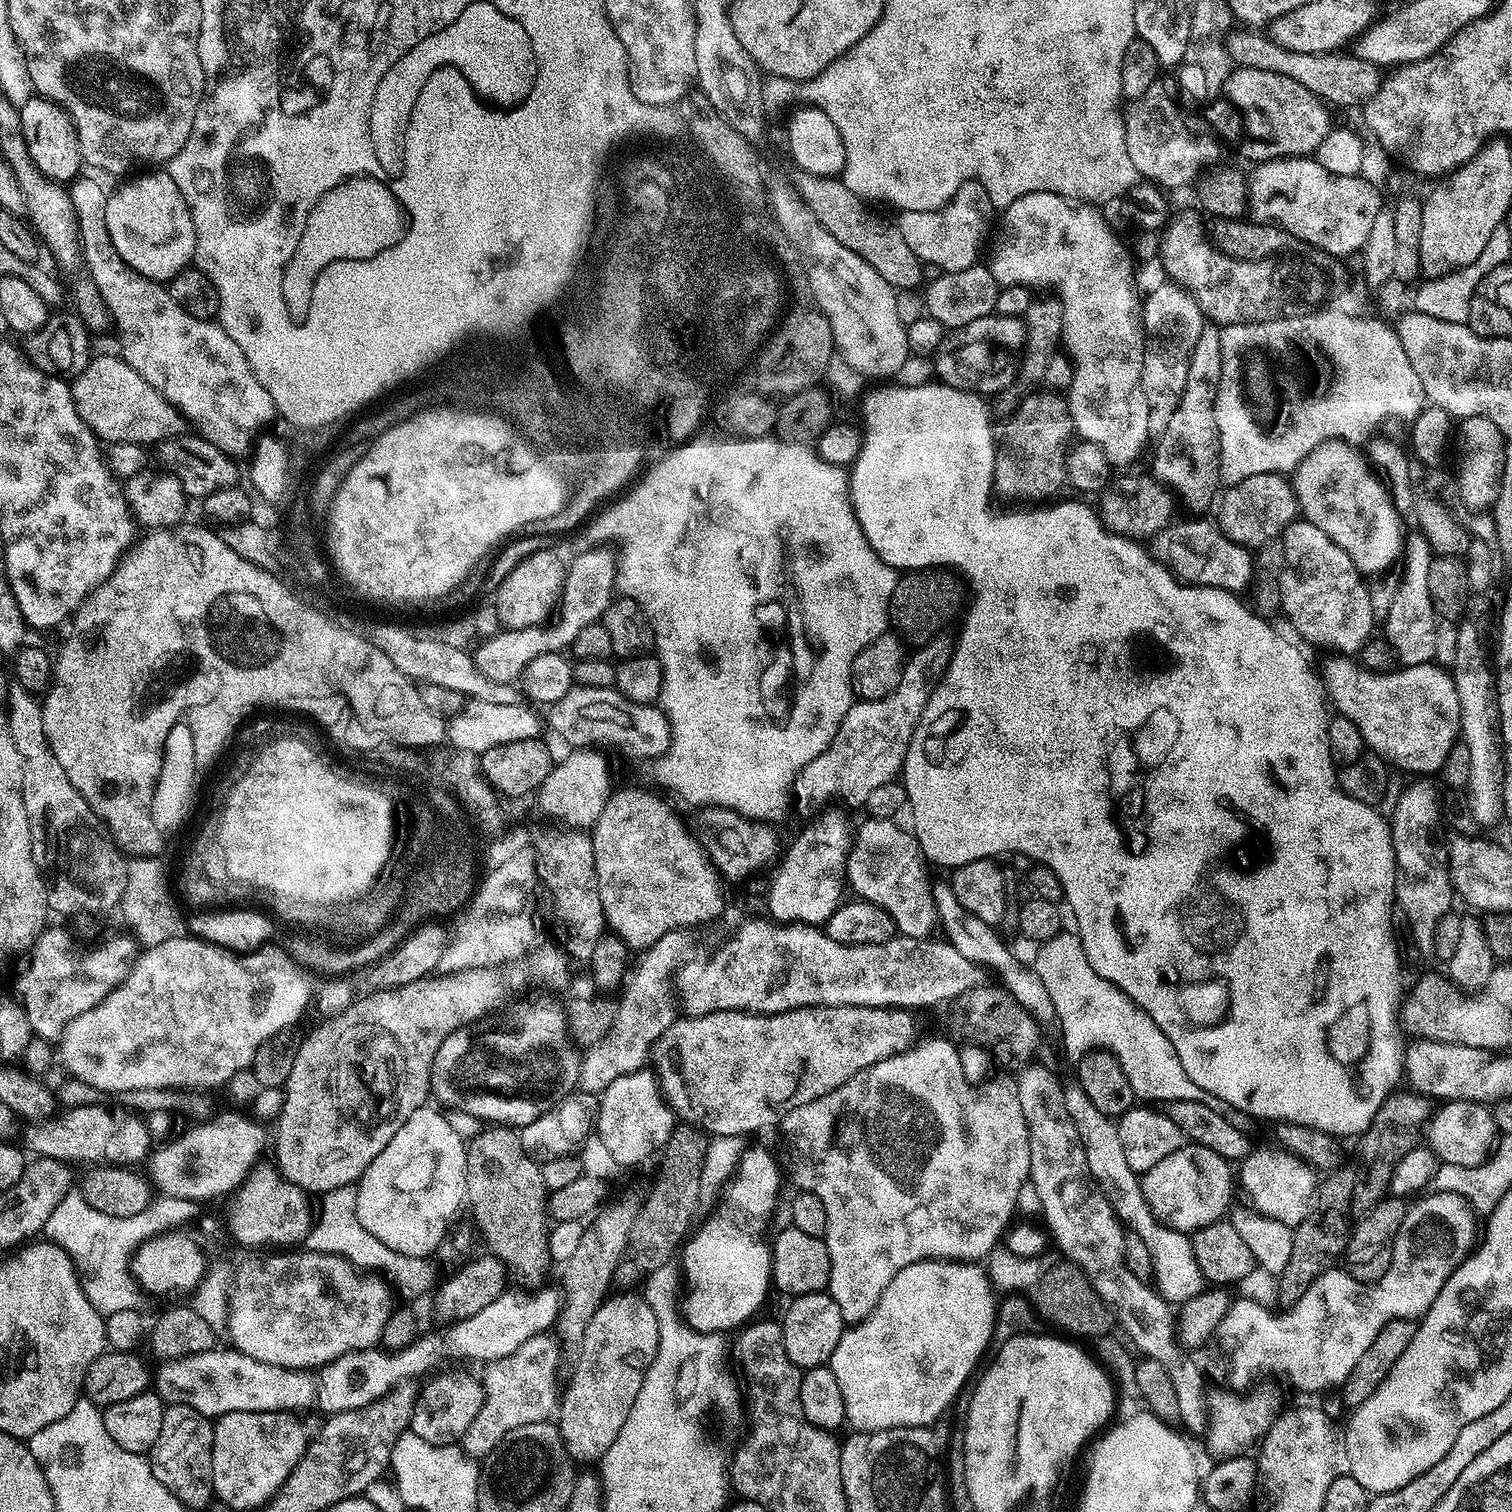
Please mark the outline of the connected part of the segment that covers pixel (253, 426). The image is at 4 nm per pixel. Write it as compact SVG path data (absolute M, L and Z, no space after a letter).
M80 178L71 185L72 201L74 202L74 210L78 218L78 230L80 231L80 245L84 248L84 267L87 275L91 276L94 286L98 286L98 290L102 294L102 298L108 307L108 315L111 323L116 328L116 336L120 339L119 355L129 364L134 370L142 376L142 378L154 387L180 412L185 421L189 425L192 424L197 433L209 440L212 445L218 450L222 450L227 456L240 458L244 451L251 449L257 443L258 437L263 433L263 428L271 422L272 419L277 419L278 413L274 402L270 398L270 394L266 394L266 386L262 386L262 382L258 382L258 378L254 378L254 374L250 370L250 362L246 362L246 354L242 354L242 350L238 350L238 342L234 342L234 338L230 338L230 334L226 334L226 330L221 328L219 323L212 320L199 320L190 314L186 314L186 310L182 310L182 306L178 306L178 302L174 302L174 298L170 298L167 287L163 283L146 278L142 274L135 272L130 265L124 263L124 260L118 254L118 250L114 250L114 242L110 242L110 230L106 230L106 206L108 205L109 193L104 192L104 188L96 180L84 180Z

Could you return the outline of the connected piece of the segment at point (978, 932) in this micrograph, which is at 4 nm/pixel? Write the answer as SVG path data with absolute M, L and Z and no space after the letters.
M939 882L933 883L933 898L937 904L937 916L939 925L944 928L943 935L946 937L949 944L954 946L954 950L958 950L958 954L962 954L965 958L970 958L970 962L976 965L994 969L998 972L1001 980L1001 985L1007 989L1015 1001L1028 1014L1030 1014L1036 1023L1040 1026L1057 1021L1054 1004L1050 999L1050 994L1046 991L1046 986L1042 980L1038 978L1035 969L1029 965L1024 966L1004 945L1002 937L996 933L997 929L993 925L982 922L982 918L974 918L974 914L970 914L970 910L966 910L966 906L962 906L962 902L958 902L958 898L954 898L954 890L951 883Z

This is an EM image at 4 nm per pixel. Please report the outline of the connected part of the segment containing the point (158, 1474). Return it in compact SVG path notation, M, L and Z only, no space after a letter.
M172 1406L162 1418L158 1442L154 1442L150 1463L154 1478L190 1510L207 1509L214 1500L212 1490L212 1429L213 1421L192 1408Z

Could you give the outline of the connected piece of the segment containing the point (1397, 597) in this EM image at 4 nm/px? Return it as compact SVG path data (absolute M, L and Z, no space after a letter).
M1412 530L1405 535L1402 565L1404 577L1400 585L1395 585L1393 601L1390 605L1389 616L1382 623L1383 639L1396 651L1396 659L1401 665L1431 664L1435 661L1434 634L1438 617L1432 609L1428 578L1430 576L1430 562L1434 559L1431 546L1419 530Z

